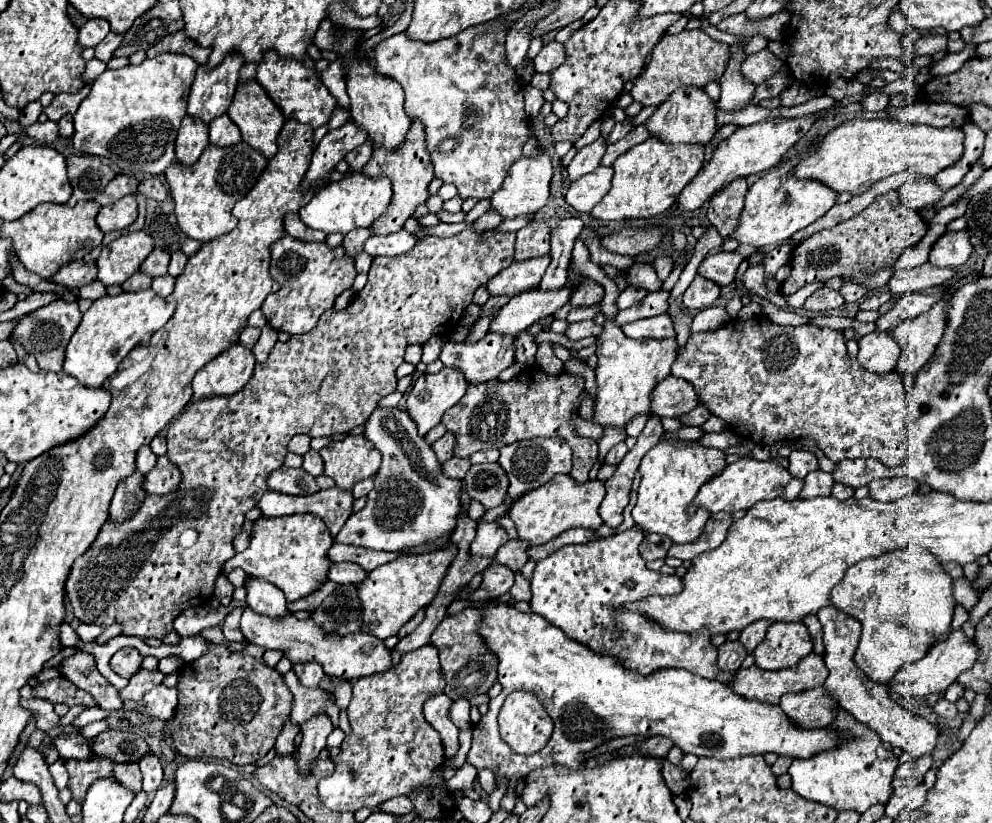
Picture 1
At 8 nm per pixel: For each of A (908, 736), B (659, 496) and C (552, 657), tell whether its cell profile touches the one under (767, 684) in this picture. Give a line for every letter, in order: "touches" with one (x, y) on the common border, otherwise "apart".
A: touches (827, 668)
B: apart
C: touches (750, 698)

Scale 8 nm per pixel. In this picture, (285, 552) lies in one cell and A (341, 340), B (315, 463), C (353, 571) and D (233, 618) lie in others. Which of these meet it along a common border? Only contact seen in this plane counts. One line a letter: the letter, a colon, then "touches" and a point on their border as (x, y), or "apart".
A: touches (225, 563)
B: apart
C: touches (327, 571)
D: apart

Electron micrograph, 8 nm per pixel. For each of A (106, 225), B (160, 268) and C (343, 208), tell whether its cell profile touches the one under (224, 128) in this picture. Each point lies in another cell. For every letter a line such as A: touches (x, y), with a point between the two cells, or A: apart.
A: apart
B: apart
C: apart

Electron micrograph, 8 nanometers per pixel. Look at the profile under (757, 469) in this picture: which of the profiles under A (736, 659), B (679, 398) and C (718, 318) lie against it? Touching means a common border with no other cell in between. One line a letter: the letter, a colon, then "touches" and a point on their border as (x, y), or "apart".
A: apart
B: apart
C: apart

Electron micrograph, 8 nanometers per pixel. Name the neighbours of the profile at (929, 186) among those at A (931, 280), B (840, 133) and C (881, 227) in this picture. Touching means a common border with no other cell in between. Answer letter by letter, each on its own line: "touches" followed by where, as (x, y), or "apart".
A: apart
B: touches (925, 177)
C: touches (904, 204)

